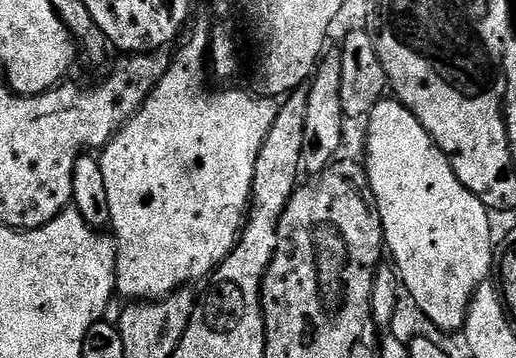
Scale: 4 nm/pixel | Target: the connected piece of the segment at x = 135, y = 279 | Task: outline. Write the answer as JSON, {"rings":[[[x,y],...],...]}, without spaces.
{"rings":[[[182,47],[178,56],[173,56],[170,67],[164,73],[160,85],[152,89],[148,101],[136,114],[130,118],[130,122],[106,144],[100,151],[100,162],[104,173],[104,185],[108,188],[108,209],[110,210],[110,227],[112,238],[118,248],[118,264],[116,265],[116,291],[119,296],[123,295],[126,301],[153,301],[165,299],[166,296],[174,294],[175,291],[185,288],[190,278],[202,279],[211,274],[215,269],[226,262],[234,244],[238,242],[239,234],[244,226],[244,220],[251,206],[250,190],[254,180],[256,169],[256,157],[264,145],[264,137],[268,137],[268,129],[272,129],[272,121],[276,121],[279,104],[270,97],[257,97],[253,99],[250,95],[234,95],[230,99],[230,124],[222,127],[222,99],[218,95],[210,96],[202,79],[194,75],[194,66],[198,59],[205,60],[208,51],[202,47]]]}

